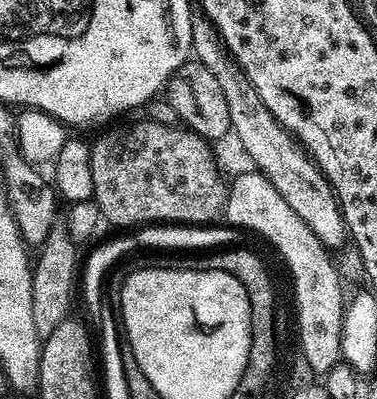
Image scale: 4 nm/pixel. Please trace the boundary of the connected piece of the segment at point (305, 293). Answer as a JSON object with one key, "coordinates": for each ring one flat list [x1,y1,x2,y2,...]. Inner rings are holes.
{"coordinates":[[259,170,242,172,231,179,227,189,225,221,234,228,246,228,266,238,279,252,294,288,295,322,301,346,315,375,324,376,341,359,341,340,346,307,343,279,330,258,329,249,298,216]]}

